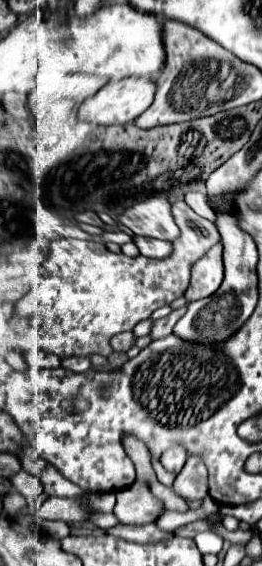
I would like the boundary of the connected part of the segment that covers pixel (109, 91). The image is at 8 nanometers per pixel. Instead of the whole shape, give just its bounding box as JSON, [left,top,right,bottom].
[77,77,157,125]

